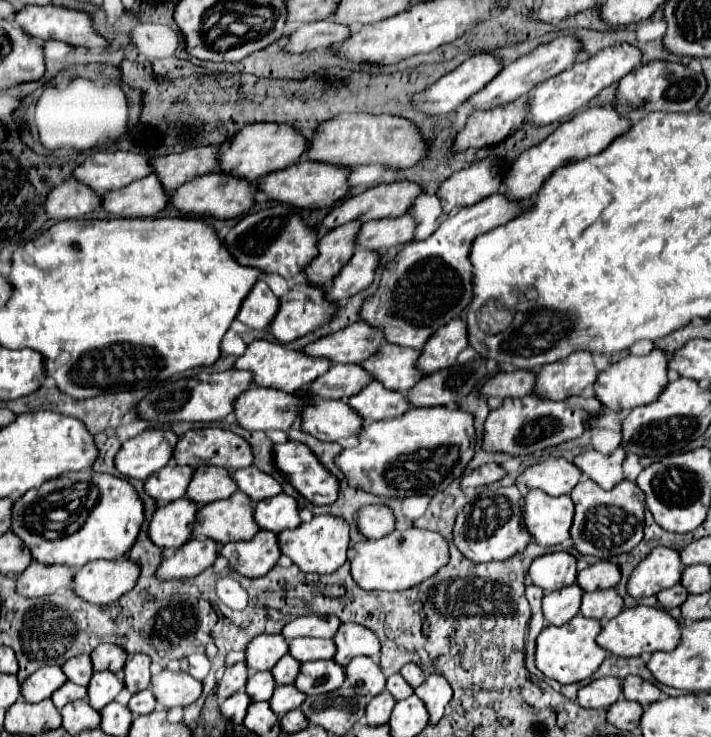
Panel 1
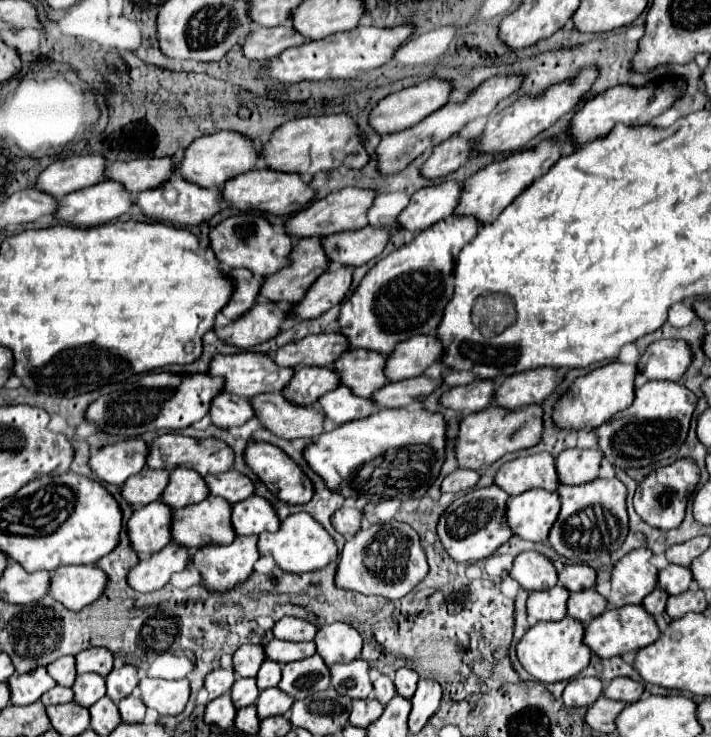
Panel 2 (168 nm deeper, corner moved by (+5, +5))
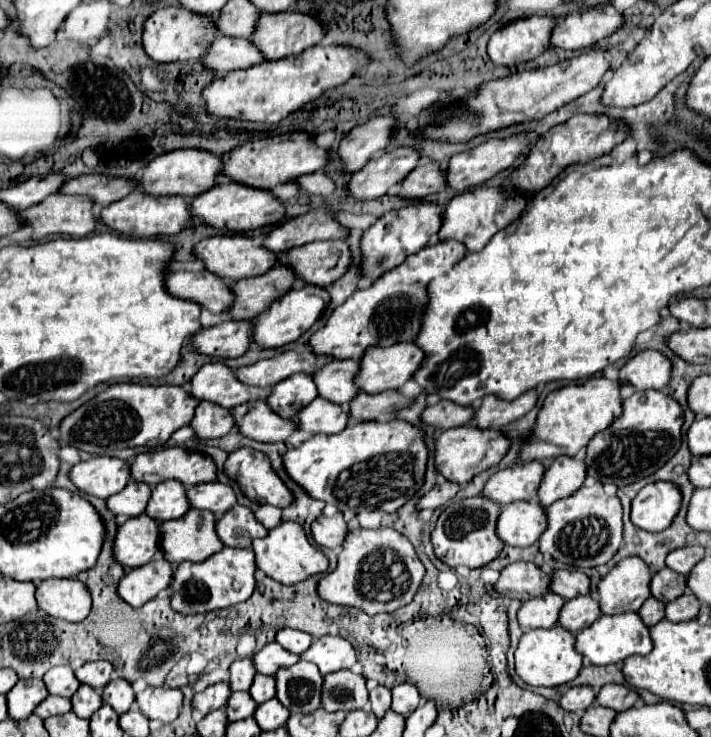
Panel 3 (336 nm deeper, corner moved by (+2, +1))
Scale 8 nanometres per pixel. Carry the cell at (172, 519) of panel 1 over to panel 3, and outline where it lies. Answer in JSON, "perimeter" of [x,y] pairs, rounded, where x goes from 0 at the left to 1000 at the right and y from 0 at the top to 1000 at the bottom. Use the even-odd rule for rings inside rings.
{"perimeter":[[[203,696],[183,701],[166,715],[158,742],[160,761],[183,772],[200,769],[217,756],[217,750],[222,750],[222,731],[222,712],[217,704]]]}

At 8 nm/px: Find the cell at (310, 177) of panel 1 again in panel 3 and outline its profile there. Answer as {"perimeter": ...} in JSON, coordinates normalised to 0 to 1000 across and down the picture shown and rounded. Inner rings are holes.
{"perimeter":[[[307,246],[301,256],[293,256],[284,262],[284,267],[273,267],[267,275],[267,292],[270,297],[281,297],[287,305],[304,308],[304,311],[321,311],[326,316],[349,316],[363,308],[385,305],[399,297],[399,278],[371,256],[352,256],[346,251],[329,248],[329,246]]]}

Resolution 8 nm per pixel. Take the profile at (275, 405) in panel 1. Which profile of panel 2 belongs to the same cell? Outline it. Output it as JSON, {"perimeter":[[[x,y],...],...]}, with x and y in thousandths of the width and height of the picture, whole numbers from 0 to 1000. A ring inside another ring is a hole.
{"perimeter":[[[308,533],[297,544],[297,571],[305,579],[336,579],[347,574],[353,566],[359,566],[359,555],[353,555],[353,547],[347,539],[331,539],[325,533]]]}

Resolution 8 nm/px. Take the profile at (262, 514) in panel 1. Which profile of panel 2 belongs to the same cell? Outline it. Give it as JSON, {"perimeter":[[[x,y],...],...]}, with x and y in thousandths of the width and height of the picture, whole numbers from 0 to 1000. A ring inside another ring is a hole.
{"perimeter":[[[356,672],[328,688],[328,718],[333,726],[364,726],[370,720],[390,720],[395,704],[384,682],[373,674]]]}

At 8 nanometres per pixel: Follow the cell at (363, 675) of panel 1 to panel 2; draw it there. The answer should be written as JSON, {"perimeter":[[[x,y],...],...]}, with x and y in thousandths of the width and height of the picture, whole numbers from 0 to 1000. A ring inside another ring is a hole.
{"perimeter":[[[502,891],[499,897],[482,902],[474,900],[466,905],[466,929],[488,946],[516,948],[525,938],[525,927],[519,921],[519,900]]]}

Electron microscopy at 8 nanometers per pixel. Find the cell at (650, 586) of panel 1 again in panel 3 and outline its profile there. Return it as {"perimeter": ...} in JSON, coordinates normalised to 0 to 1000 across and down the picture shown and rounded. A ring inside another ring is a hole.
{"perimeter":[[[900,756],[875,758],[841,791],[844,829],[850,834],[897,829],[914,810],[914,786],[914,772]]]}

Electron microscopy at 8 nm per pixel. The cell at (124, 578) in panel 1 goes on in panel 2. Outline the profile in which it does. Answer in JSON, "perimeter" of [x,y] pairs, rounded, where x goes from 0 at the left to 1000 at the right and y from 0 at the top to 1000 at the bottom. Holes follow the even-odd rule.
{"perimeter":[[[97,767],[72,780],[72,807],[103,829],[136,815],[148,796],[150,780],[136,767]]]}

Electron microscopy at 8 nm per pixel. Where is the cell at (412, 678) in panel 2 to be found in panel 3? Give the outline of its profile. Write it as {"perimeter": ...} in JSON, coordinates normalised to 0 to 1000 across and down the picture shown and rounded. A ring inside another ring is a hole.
{"perimeter":[[[565,927],[565,929],[557,929],[551,935],[551,959],[549,962],[554,967],[574,973],[588,957],[591,957],[591,943],[588,943],[588,935],[582,929]]]}

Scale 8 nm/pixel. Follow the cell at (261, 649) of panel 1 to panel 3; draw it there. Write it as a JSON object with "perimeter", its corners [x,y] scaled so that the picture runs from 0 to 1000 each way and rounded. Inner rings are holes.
{"perimeter":[[[335,894],[323,902],[323,935],[326,938],[349,938],[354,929],[360,910],[352,894]]]}

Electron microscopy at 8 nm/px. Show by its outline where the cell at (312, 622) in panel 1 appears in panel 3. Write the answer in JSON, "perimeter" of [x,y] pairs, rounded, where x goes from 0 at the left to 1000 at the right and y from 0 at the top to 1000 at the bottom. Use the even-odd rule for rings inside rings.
{"perimeter":[[[397,853],[388,859],[388,870],[408,886],[422,889],[425,883],[430,883],[439,872],[439,864],[430,862],[428,856],[416,856],[416,853]]]}

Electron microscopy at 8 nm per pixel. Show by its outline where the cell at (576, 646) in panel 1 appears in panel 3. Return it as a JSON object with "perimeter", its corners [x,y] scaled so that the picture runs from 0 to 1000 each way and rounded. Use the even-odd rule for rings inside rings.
{"perimeter":[[[788,848],[774,853],[748,853],[734,862],[726,881],[726,913],[751,932],[785,932],[805,924],[819,908],[819,889],[807,883],[807,862]]]}

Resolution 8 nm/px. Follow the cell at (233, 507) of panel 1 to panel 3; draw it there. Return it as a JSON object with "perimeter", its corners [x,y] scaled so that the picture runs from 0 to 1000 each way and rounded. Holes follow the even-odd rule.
{"perimeter":[[[264,693],[259,701],[225,710],[225,748],[242,767],[256,761],[290,761],[315,739],[301,720],[301,696]]]}

